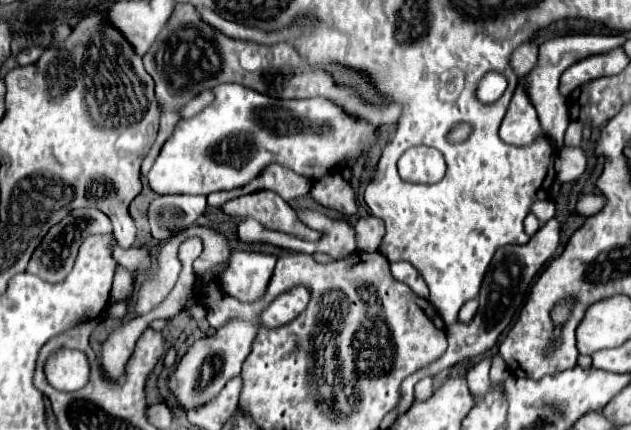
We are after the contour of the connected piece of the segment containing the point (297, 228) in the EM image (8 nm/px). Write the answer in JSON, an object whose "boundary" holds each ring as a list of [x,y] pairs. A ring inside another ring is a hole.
{"boundary":[[[256,191],[256,193],[244,195],[244,197],[232,199],[232,201],[224,203],[222,209],[228,215],[254,217],[268,229],[290,233],[300,239],[308,239],[308,241],[320,239],[320,233],[316,233],[310,227],[306,227],[304,223],[300,223],[296,219],[294,209],[274,191]]]}

